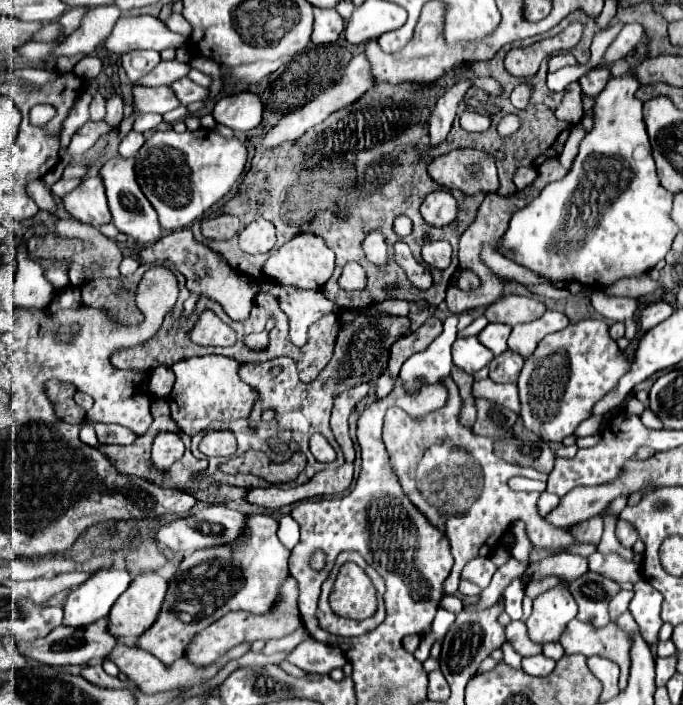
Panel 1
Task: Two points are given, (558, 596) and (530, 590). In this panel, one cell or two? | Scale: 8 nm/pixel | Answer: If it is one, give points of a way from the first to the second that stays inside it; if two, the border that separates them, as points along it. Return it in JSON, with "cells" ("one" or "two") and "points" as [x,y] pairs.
{"cells":"two","points":[[533,600],[535,597],[539,597],[541,593],[559,585],[562,580]]}

